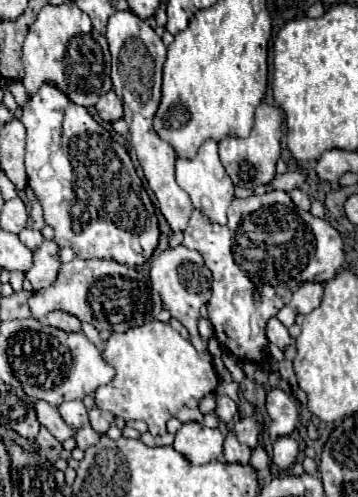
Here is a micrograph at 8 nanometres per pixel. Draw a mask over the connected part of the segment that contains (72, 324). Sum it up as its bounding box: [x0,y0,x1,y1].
[48,310,80,332]

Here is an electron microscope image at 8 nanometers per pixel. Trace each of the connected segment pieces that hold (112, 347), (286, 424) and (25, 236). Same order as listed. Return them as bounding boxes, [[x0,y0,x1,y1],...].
[[96,320,218,436],[266,389,298,438],[18,228,43,252]]

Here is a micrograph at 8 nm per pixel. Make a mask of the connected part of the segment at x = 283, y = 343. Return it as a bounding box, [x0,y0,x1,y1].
[266,318,292,348]

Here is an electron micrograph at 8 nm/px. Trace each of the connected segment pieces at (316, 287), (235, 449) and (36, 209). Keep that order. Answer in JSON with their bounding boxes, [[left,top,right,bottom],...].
[[290,282,322,314],[224,432,250,462],[25,186,46,229]]

